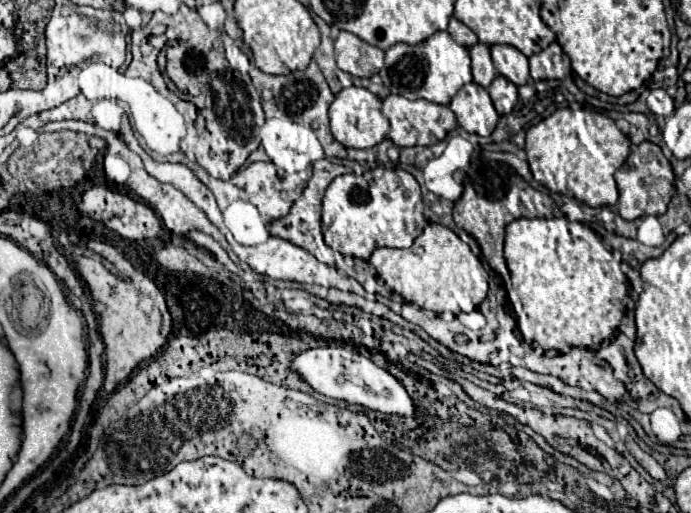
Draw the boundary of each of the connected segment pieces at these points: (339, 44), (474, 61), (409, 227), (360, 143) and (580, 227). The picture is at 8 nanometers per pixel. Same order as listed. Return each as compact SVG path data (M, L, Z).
M339 32L335 40L335 58L337 66L351 76L369 78L383 68L383 50L349 32Z
M475 44L469 48L469 56L471 56L471 74L473 74L473 82L487 88L493 78L495 78L495 66L489 54L489 46L487 44Z
M375 168L355 176L337 176L323 198L323 240L329 248L367 260L375 248L409 248L423 232L423 200L417 180L403 168Z
M343 88L329 106L329 120L331 120L331 134L333 138L343 144L345 148L371 148L385 140L389 132L387 118L381 114L381 100L371 94L367 88Z
M519 218L505 228L505 260L511 272L513 288L521 298L523 312L529 320L529 342L539 344L545 350L567 352L573 346L597 348L605 338L613 334L625 312L625 296L629 292L627 278L621 272L619 262L603 246L602 236L581 222L569 222L567 218Z

